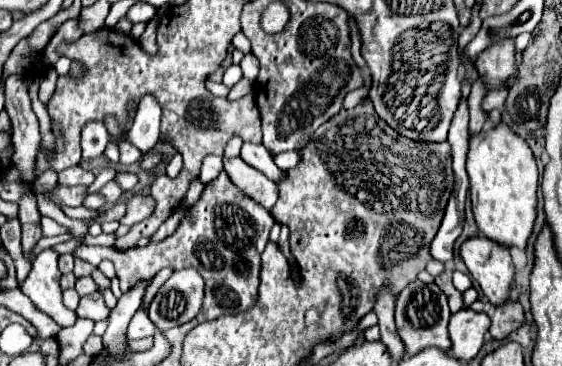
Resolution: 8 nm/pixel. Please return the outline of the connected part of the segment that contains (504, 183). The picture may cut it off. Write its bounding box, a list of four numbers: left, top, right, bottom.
[466,123,538,251]

